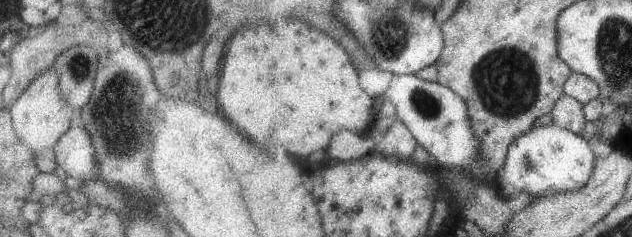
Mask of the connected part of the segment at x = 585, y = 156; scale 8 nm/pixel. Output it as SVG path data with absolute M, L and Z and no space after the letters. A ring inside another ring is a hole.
M555 124L537 126L509 146L500 183L508 190L527 192L536 197L581 190L591 180L598 157L590 141L572 130Z

